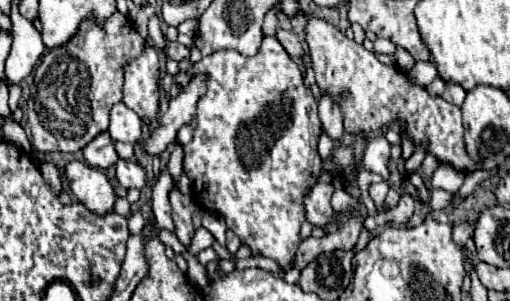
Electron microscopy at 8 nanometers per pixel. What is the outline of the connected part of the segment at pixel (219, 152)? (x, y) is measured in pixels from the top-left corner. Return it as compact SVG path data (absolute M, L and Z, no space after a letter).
M275 34L273 36L263 36L261 50L253 58L247 58L247 56L239 54L237 50L217 50L211 56L205 56L201 62L193 64L187 72L179 70L173 76L173 84L177 84L179 90L183 90L199 74L203 74L207 78L207 90L197 102L197 126L195 126L195 132L193 132L193 140L183 146L183 172L193 182L193 196L195 196L195 200L199 200L199 206L203 210L207 210L207 212L217 210L217 214L227 222L227 228L231 228L245 246L249 246L251 256L271 258L279 264L279 272L285 272L289 268L297 248L299 248L299 242L301 242L299 240L299 228L303 224L303 210L299 210L299 202L303 198L303 190L307 190L307 186L311 186L311 182L315 180L315 174L319 174L319 168L321 168L321 158L317 154L317 140L319 140L319 134L321 134L321 122L319 122L319 116L317 116L317 100L313 98L311 88L305 86L301 68L297 66L297 62L291 60L291 56L285 52L285 48L281 46L281 42L277 40Z

